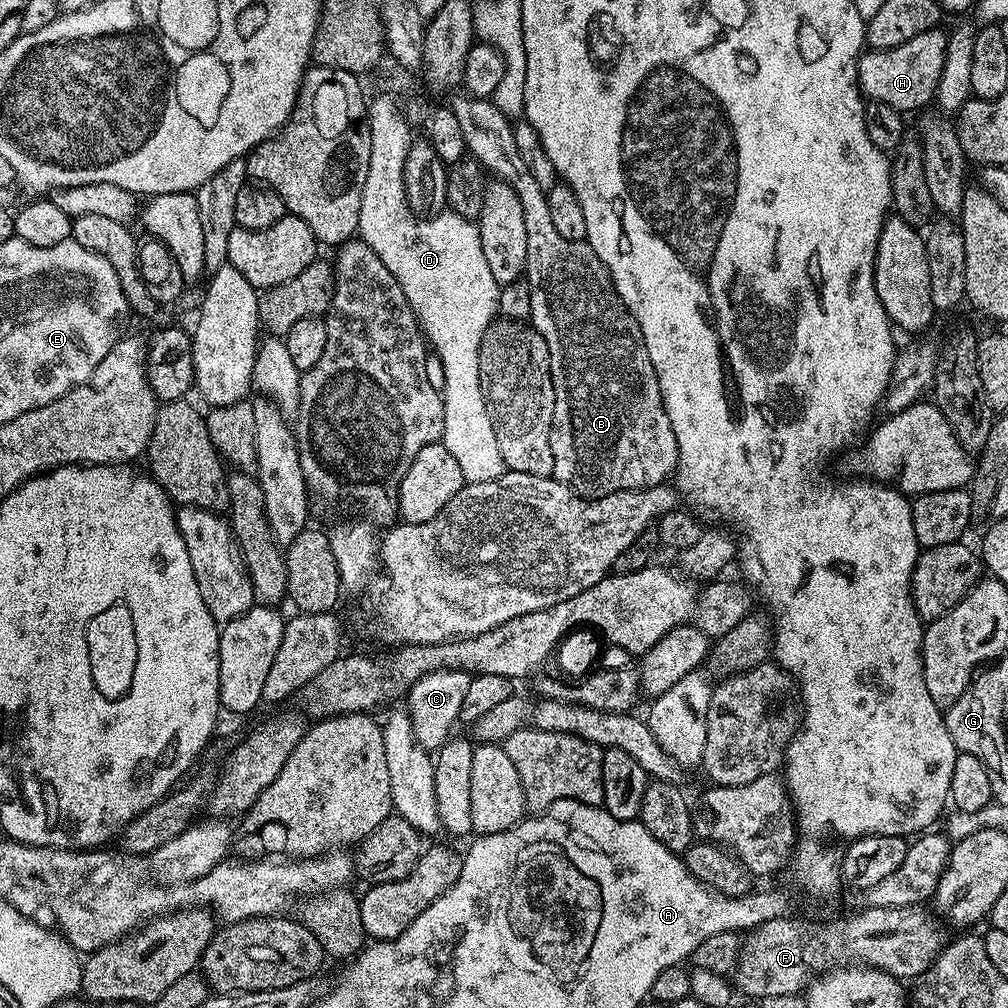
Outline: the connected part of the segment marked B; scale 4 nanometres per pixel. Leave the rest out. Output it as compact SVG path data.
M464 94L459 95L450 101L450 107L454 118L458 118L458 126L462 126L462 138L467 155L471 159L477 160L483 166L485 173L492 175L493 172L496 175L493 177L497 181L508 184L514 190L514 194L518 196L518 202L522 204L522 219L526 222L526 283L530 294L530 323L538 334L542 334L542 338L550 350L550 378L554 386L554 414L552 415L552 433L550 434L550 450L554 454L552 476L585 498L599 498L615 492L633 492L636 488L652 488L655 484L665 483L675 473L676 462L680 459L678 442L674 438L674 426L670 426L670 418L664 409L662 390L658 386L658 374L654 374L654 362L650 362L650 354L646 354L646 342L642 338L642 330L638 326L638 322L628 311L628 307L620 301L620 296L616 293L611 278L608 277L604 263L598 258L598 254L594 254L588 241L570 242L570 238L562 238L562 234L558 234L558 229L553 226L547 195L538 186L538 182L534 182L530 170L526 170L526 162L522 162L521 156L518 155L518 146L515 145L512 134L513 121L504 116L492 104L491 99L478 100Z

